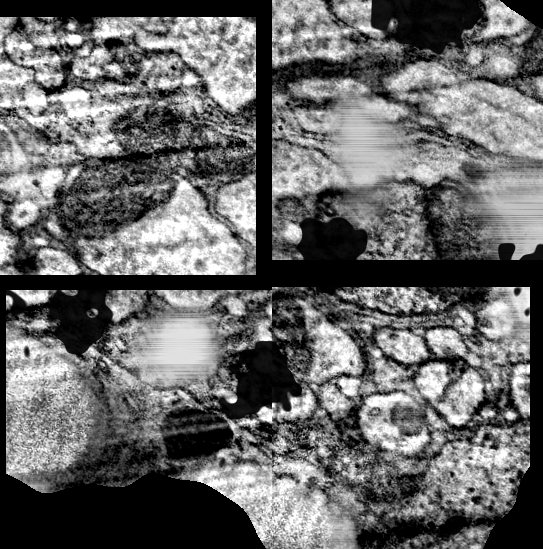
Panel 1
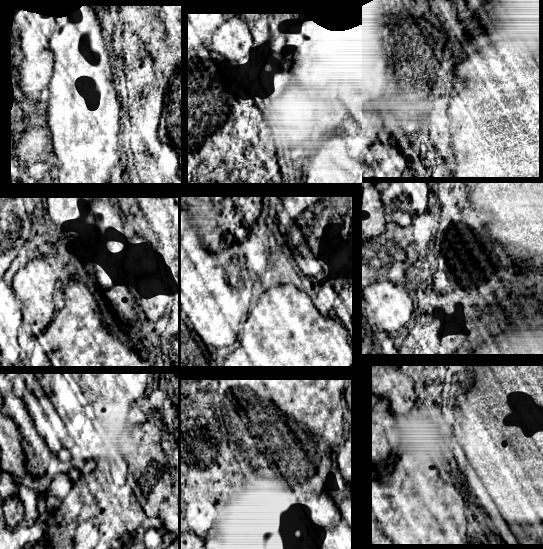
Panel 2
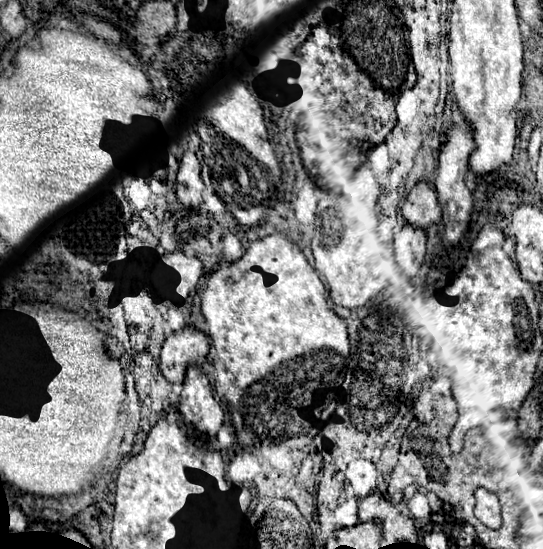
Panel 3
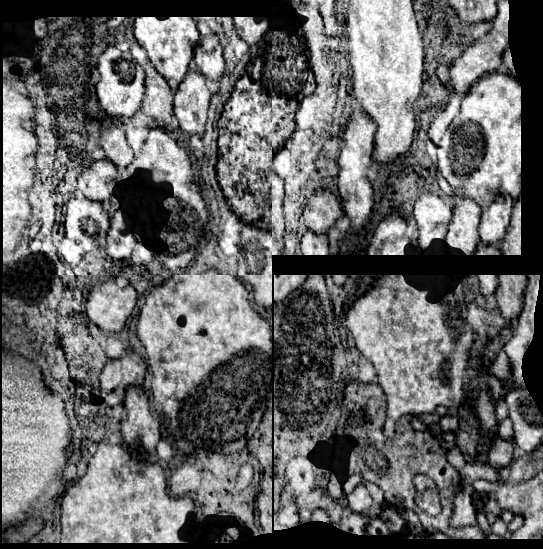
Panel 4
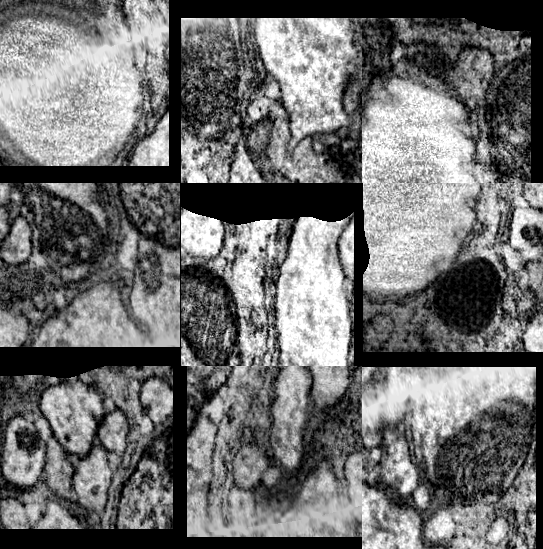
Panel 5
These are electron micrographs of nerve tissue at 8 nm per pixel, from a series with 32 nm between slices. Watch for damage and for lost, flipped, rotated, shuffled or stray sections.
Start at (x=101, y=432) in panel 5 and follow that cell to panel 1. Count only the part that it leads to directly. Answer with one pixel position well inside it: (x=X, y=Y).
(x=444, y=342)

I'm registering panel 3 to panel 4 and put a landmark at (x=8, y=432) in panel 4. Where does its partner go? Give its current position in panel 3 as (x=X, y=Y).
(x=65, y=396)

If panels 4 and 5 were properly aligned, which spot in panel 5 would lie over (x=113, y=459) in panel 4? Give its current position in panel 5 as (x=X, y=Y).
(x=368, y=504)

